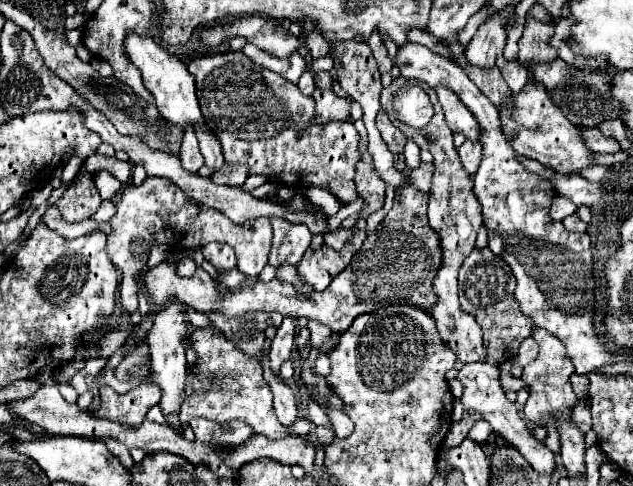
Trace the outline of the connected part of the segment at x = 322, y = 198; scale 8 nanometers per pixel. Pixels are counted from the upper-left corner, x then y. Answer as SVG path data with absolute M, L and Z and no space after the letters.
M309 188L309 190L303 190L303 194L305 194L307 198L311 198L315 204L323 206L323 210L325 210L329 216L335 216L335 214L337 214L337 210L339 210L337 198L335 198L331 192L321 190L321 188Z

